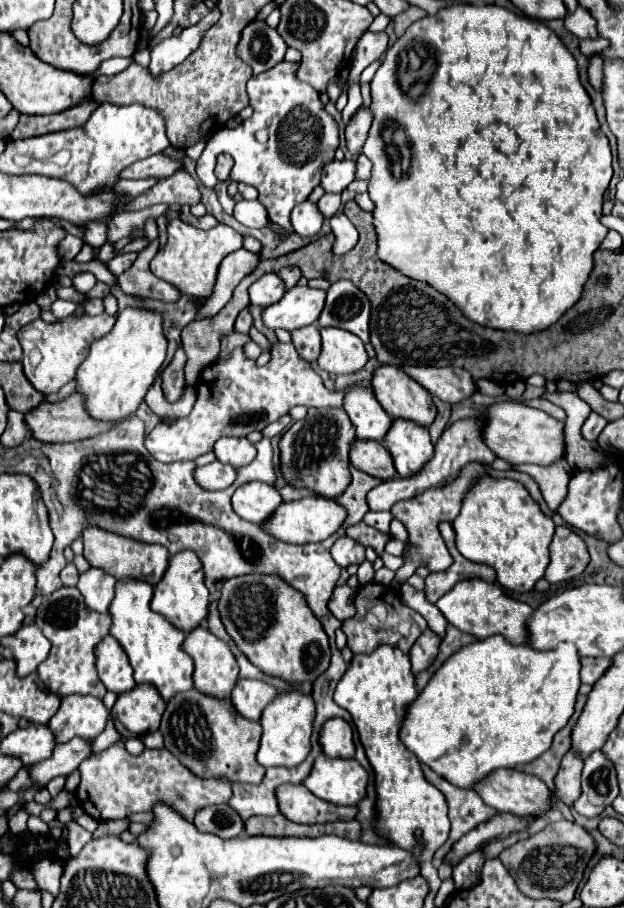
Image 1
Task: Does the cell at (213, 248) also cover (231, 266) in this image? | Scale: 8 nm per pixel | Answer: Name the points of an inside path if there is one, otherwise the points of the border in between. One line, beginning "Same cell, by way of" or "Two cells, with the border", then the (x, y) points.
Two cells, with the border (200, 301), (208, 298), (213, 291), (218, 269), (223, 258), (227, 254), (243, 247)

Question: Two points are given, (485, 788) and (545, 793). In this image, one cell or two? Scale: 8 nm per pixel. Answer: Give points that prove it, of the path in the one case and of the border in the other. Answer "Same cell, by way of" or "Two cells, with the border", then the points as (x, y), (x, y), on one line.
Same cell, by way of (489, 792), (513, 796)

